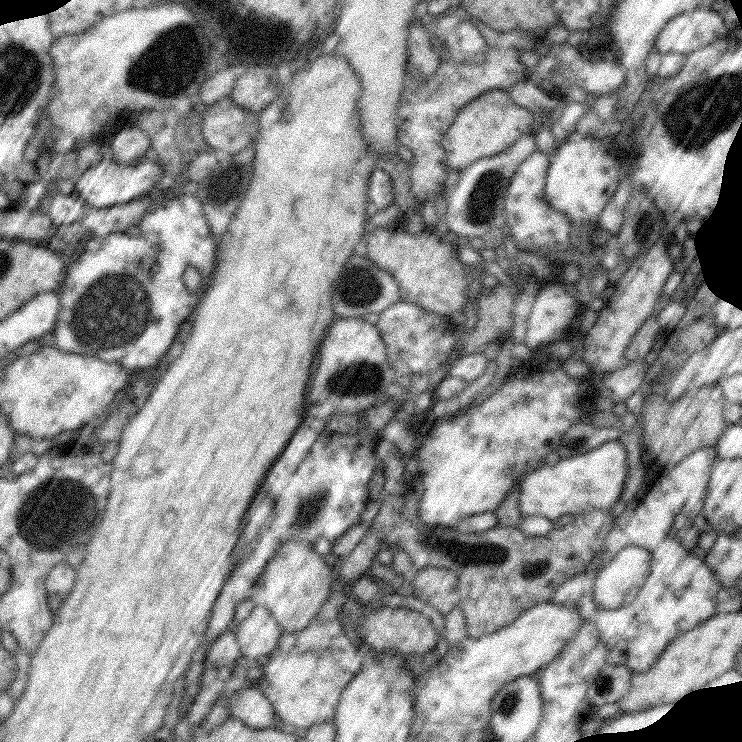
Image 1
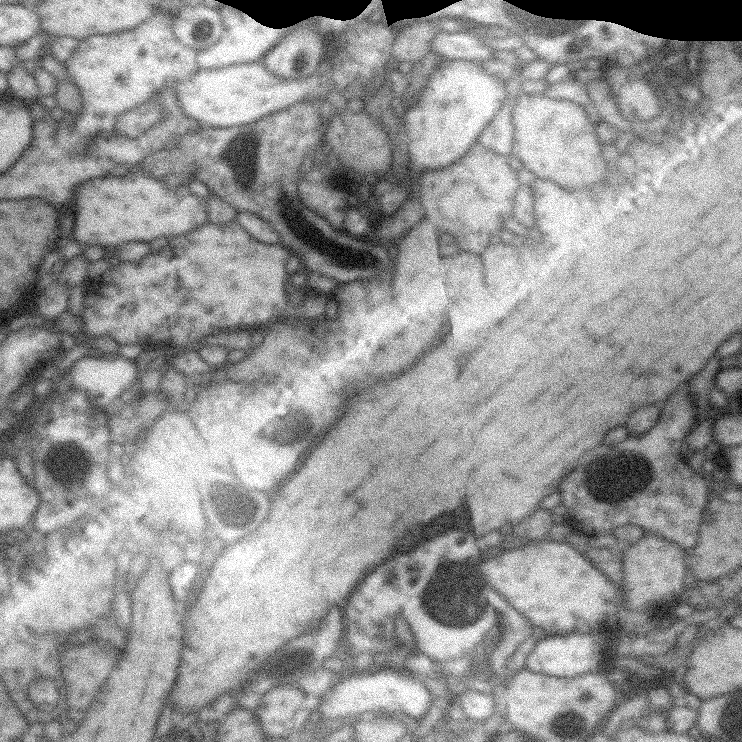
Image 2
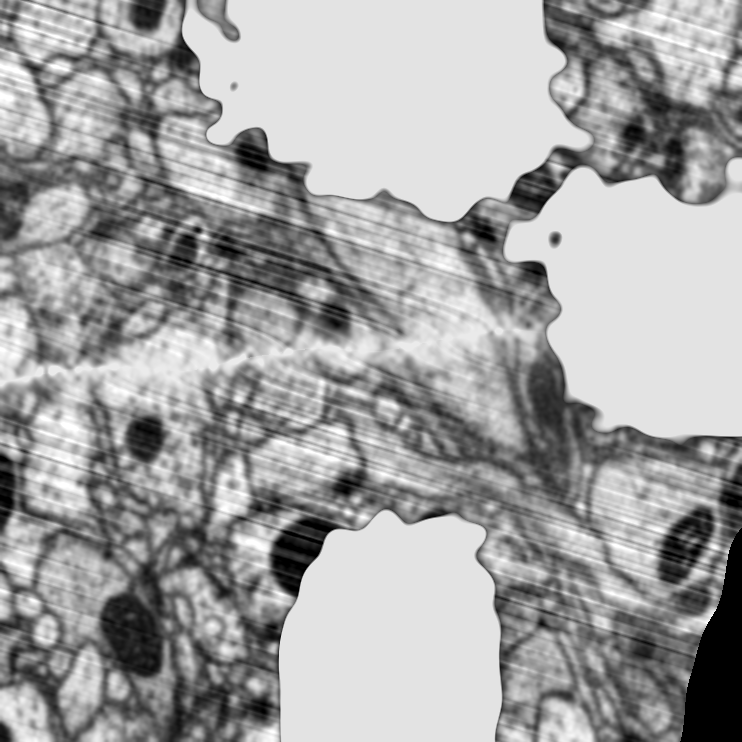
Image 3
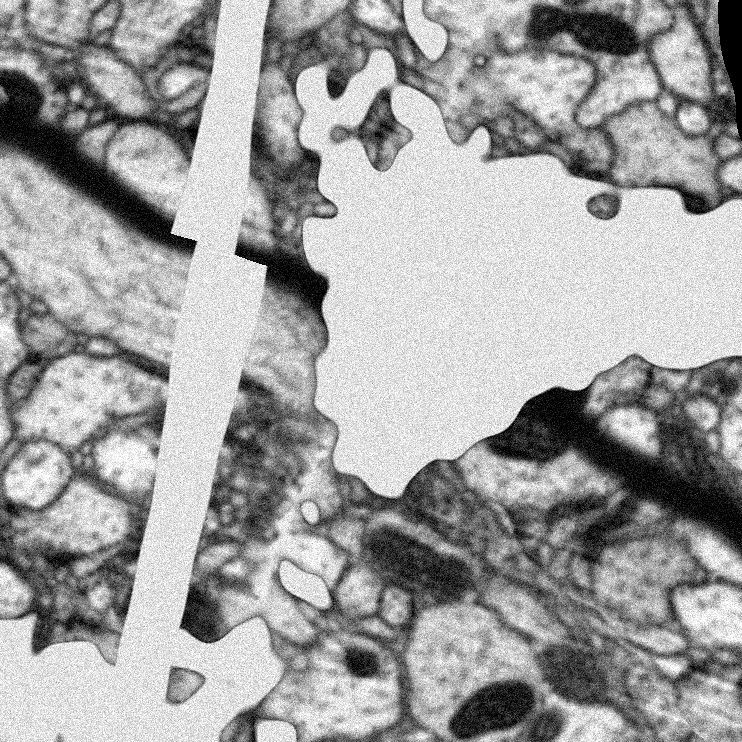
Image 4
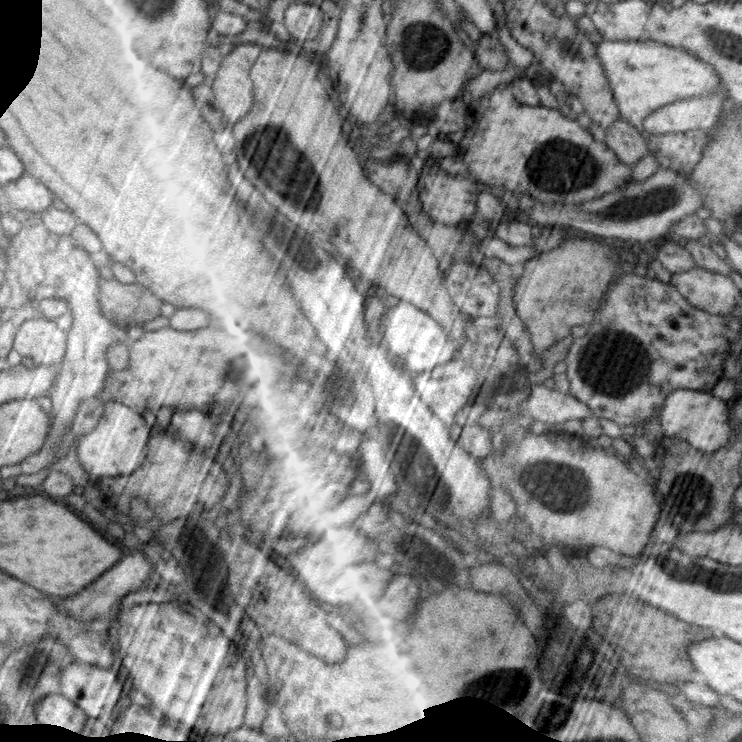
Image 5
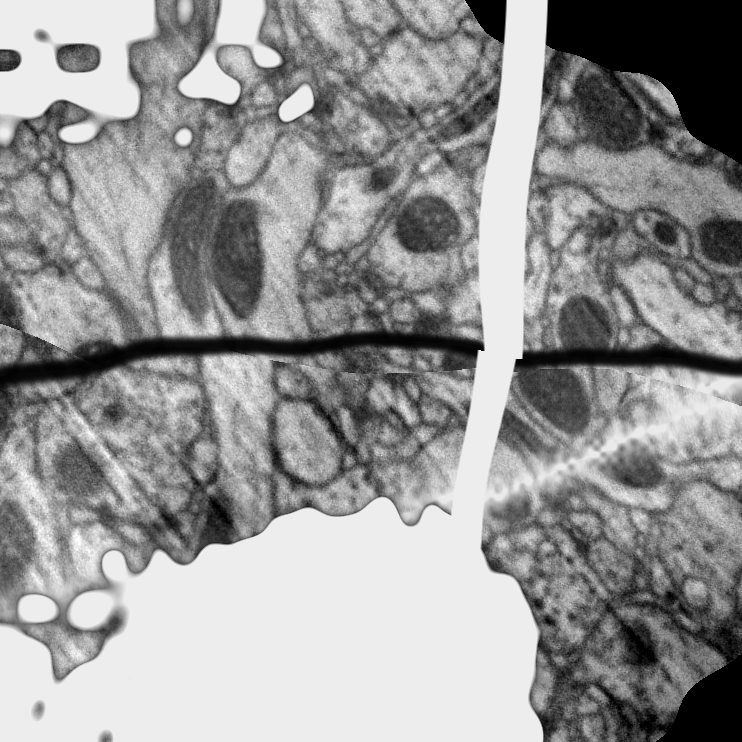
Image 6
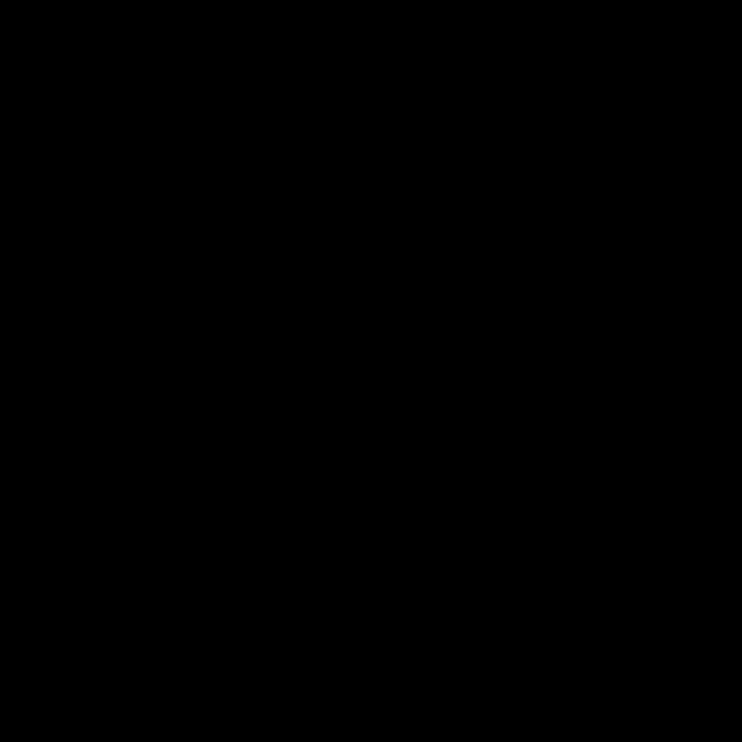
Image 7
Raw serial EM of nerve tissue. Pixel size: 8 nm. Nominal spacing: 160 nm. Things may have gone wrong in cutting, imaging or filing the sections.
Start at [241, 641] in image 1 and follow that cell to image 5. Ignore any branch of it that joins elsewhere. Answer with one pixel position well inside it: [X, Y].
[232, 85]

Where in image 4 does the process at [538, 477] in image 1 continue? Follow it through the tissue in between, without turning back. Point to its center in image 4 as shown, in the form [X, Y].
[548, 87]

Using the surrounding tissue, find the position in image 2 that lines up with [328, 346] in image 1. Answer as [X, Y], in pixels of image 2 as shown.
[291, 463]

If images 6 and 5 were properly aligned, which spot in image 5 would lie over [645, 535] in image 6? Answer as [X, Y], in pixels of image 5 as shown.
[717, 238]

